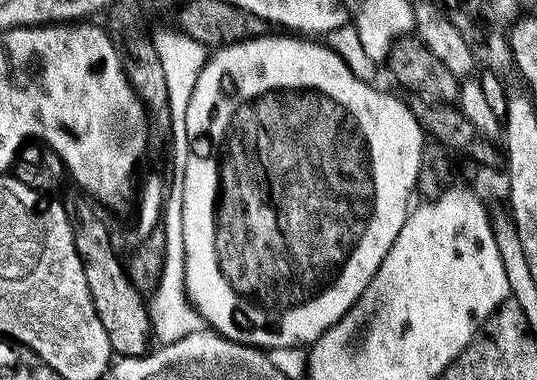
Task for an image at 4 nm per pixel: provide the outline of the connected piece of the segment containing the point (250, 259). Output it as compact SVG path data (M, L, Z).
M270 32L260 38L247 38L245 42L233 42L231 46L223 46L215 49L207 57L204 68L196 80L196 88L192 88L192 100L188 100L186 136L184 139L184 145L186 145L186 167L180 170L180 178L182 174L180 185L184 192L182 219L184 220L184 280L186 281L186 296L189 298L191 306L202 317L203 323L209 329L213 330L214 333L222 334L233 342L239 342L245 346L265 348L267 351L284 348L285 346L305 347L307 344L313 344L325 330L332 328L345 314L349 314L355 309L354 301L357 298L361 299L365 295L370 281L374 279L374 273L380 268L384 256L388 256L388 248L392 248L392 244L404 224L408 207L411 205L410 193L412 195L415 193L418 184L420 160L422 159L422 151L424 149L424 141L422 142L424 131L418 123L417 116L413 114L405 101L402 103L398 99L398 96L395 96L393 93L384 94L374 91L370 87L370 83L362 82L346 67L344 60L340 60L340 56L336 56L336 52L332 52L329 46L323 44L321 41L307 40L302 36L286 37L290 38L281 38L280 35Z

